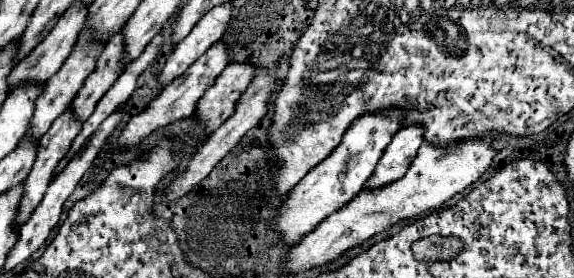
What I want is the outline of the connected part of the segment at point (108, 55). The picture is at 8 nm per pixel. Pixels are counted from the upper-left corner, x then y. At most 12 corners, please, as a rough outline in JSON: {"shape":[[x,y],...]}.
{"shape":[[119,33],[105,45],[93,73],[69,105],[87,121],[115,83],[123,55]]}

